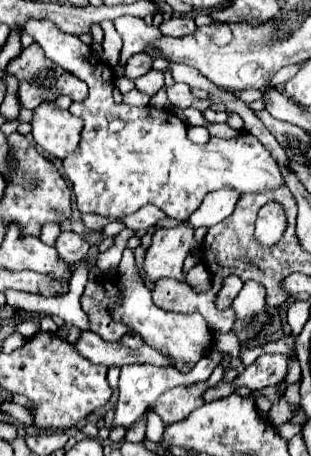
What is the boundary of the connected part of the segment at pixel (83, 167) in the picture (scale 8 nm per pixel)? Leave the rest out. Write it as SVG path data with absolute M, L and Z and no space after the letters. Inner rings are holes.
M29 19L25 33L41 45L47 59L89 85L89 95L69 107L73 115L85 121L85 129L77 149L63 159L63 169L75 185L75 203L81 213L99 213L117 219L149 203L159 207L167 217L187 221L209 191L223 187L241 193L261 193L285 183L275 159L255 135L241 133L235 139L211 137L205 145L197 145L187 139L185 123L167 109L115 105L114 71L95 59L91 47L79 37L63 33L47 19ZM109 115L123 119L125 125L121 131L109 129Z

